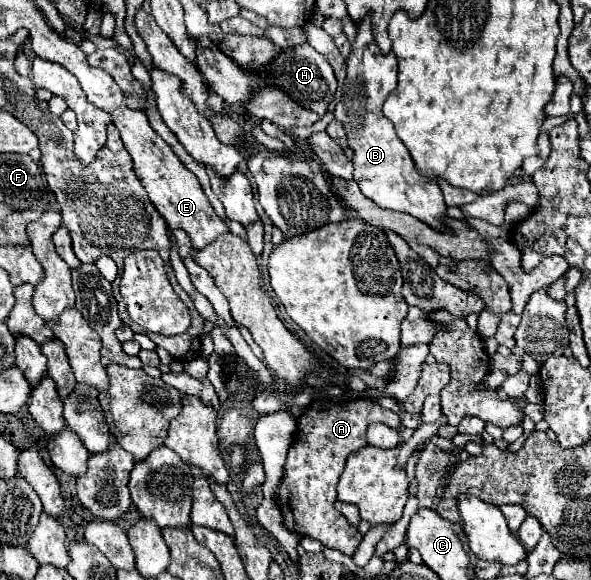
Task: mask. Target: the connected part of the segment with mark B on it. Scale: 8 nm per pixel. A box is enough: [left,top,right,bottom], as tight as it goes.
[335,16,445,230]

